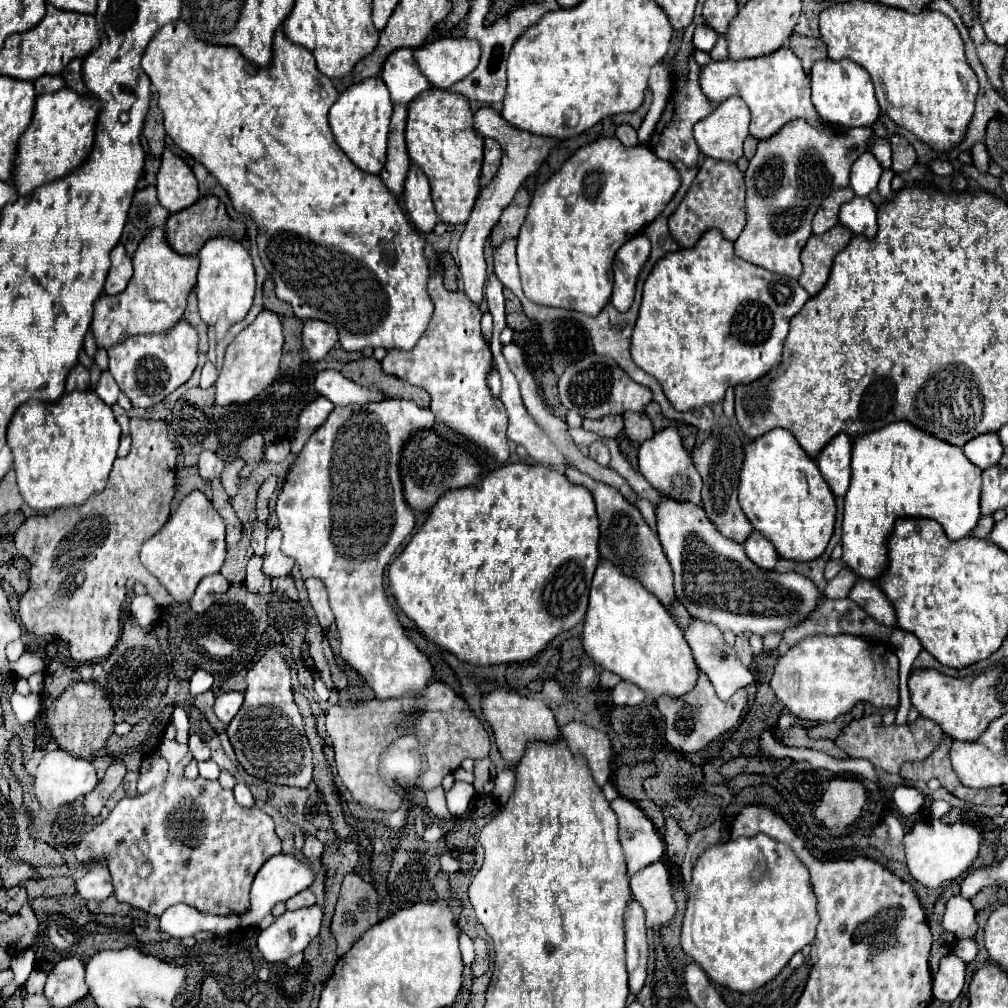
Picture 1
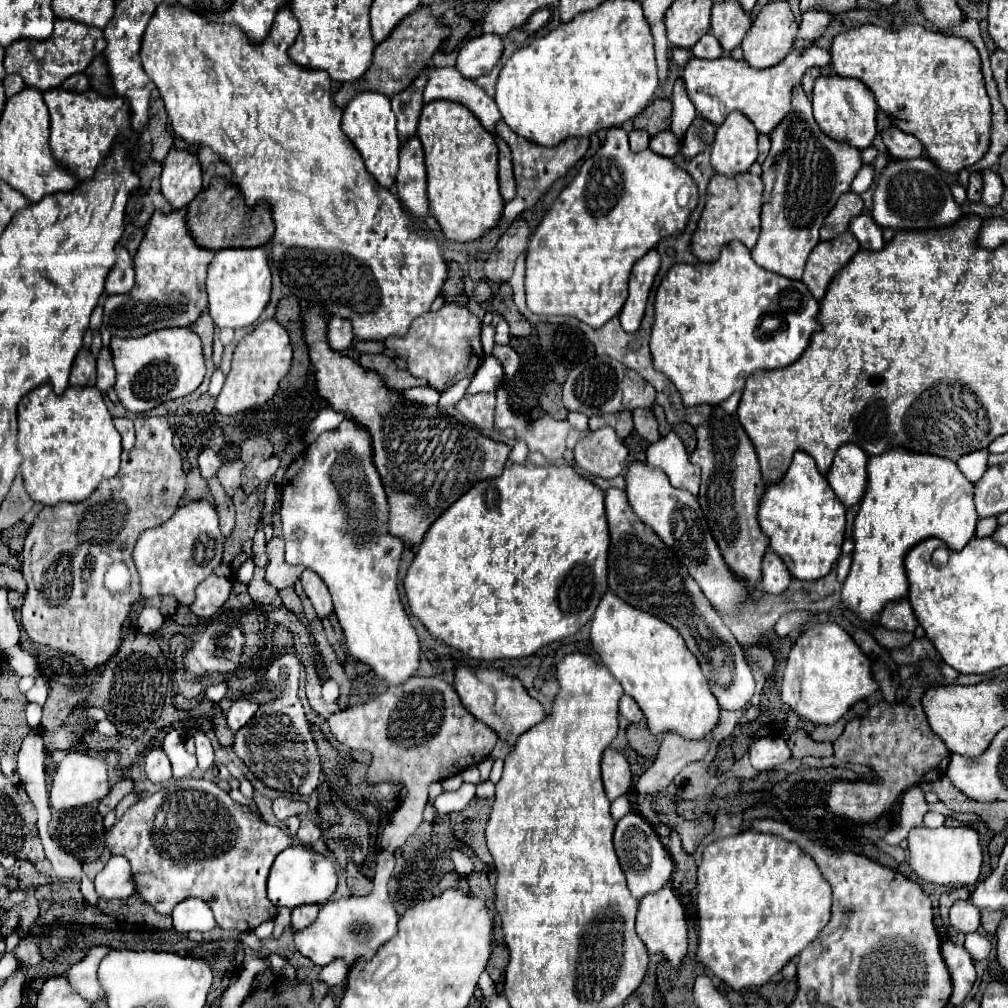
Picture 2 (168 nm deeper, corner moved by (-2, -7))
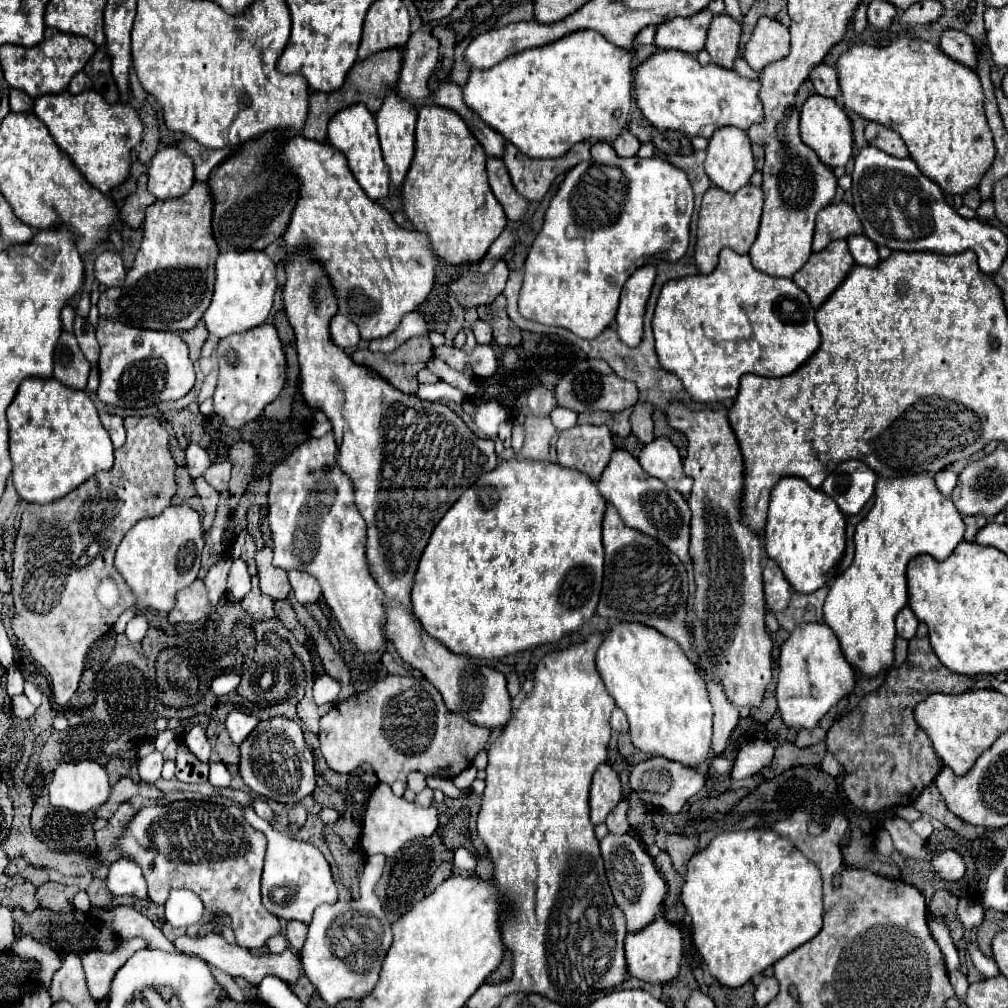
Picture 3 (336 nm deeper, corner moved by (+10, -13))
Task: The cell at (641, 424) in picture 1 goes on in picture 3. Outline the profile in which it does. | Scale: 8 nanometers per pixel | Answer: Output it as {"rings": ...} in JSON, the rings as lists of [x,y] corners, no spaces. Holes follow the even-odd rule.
{"rings":[[[637,403],[633,407],[633,413],[631,413],[631,431],[633,435],[641,441],[641,443],[651,443],[655,437],[653,437],[653,419],[651,419],[651,413],[653,413],[653,407],[647,405],[647,403]]]}

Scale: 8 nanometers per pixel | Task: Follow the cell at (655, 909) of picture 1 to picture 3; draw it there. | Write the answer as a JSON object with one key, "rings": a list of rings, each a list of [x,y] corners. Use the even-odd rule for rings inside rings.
{"rings":[[[657,915],[647,927],[627,933],[625,937],[625,957],[627,957],[627,971],[629,975],[647,981],[647,983],[667,983],[677,977],[679,963],[683,953],[683,939],[677,925],[667,921],[663,915]]]}

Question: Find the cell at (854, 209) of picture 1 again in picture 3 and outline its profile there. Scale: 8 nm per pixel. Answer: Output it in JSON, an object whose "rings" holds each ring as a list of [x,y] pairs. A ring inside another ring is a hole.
{"rings":[[[863,233],[847,237],[847,243],[849,243],[851,255],[853,255],[853,259],[855,259],[857,265],[875,267],[881,261],[879,253],[877,253],[877,245],[869,237],[865,237]]]}

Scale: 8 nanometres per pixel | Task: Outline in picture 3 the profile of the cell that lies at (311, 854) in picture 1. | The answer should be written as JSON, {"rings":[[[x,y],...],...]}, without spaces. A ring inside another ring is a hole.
{"rings":[[[293,805],[291,811],[289,811],[289,823],[293,827],[305,827],[305,821],[307,821],[307,811],[303,805]]]}

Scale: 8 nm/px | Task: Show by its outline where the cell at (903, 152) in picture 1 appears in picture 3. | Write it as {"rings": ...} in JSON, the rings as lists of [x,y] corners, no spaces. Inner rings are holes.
{"rings":[[[869,123],[865,127],[865,139],[869,145],[873,145],[885,153],[891,153],[895,157],[909,157],[909,151],[907,151],[903,139],[893,129],[887,129],[885,125]]]}

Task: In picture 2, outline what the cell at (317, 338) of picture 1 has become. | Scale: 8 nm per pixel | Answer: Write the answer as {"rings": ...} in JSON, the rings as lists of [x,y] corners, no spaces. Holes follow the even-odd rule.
{"rings":[[[333,317],[329,327],[327,327],[327,339],[331,349],[335,351],[345,351],[353,343],[353,327],[349,319],[337,319]]]}

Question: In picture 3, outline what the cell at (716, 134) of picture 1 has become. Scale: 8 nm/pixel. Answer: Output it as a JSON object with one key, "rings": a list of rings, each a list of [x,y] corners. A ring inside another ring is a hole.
{"rings":[[[719,127],[709,139],[705,173],[715,187],[735,193],[749,183],[755,171],[751,141],[745,131],[735,127]]]}

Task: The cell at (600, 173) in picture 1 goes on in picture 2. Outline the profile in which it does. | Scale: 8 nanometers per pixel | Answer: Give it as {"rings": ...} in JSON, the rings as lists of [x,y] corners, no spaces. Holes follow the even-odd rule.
{"rings":[[[619,127],[609,129],[601,149],[581,165],[577,177],[561,191],[531,237],[525,279],[527,307],[539,315],[575,317],[593,329],[603,327],[621,311],[623,329],[635,333],[661,265],[655,247],[665,237],[681,235],[695,207],[697,187],[687,171],[651,149],[633,153],[627,133]],[[683,185],[693,189],[687,207],[677,203],[677,191]]]}

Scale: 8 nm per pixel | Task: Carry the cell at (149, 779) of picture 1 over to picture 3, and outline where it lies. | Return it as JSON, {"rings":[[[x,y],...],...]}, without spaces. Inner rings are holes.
{"rings":[[[153,751],[147,757],[139,759],[139,777],[143,783],[155,783],[161,777],[161,767],[163,767],[163,757],[161,753]]]}

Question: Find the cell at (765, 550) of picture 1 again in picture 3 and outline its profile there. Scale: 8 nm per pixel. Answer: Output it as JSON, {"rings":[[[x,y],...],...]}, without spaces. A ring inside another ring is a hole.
{"rings":[[[771,559],[763,569],[763,591],[765,591],[765,603],[769,611],[779,613],[787,607],[791,597],[791,585],[787,583],[779,565]]]}

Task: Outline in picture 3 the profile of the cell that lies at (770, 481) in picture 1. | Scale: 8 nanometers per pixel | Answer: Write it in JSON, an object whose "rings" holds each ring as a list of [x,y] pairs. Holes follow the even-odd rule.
{"rings":[[[781,477],[771,491],[771,503],[765,523],[765,551],[781,567],[785,579],[799,593],[813,593],[821,589],[831,577],[835,565],[841,561],[845,551],[845,515],[839,511],[835,501],[821,489],[813,489],[801,477]]]}

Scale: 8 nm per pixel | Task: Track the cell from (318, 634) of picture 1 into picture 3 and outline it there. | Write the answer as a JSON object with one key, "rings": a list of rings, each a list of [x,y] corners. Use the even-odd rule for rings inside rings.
{"rings":[[[293,601],[293,609],[295,609],[295,613],[297,613],[299,623],[305,627],[307,635],[313,639],[313,643],[315,643],[315,647],[317,647],[317,655],[319,655],[319,657],[321,657],[321,661],[323,661],[325,673],[327,673],[329,677],[337,679],[337,681],[339,681],[339,685],[341,685],[341,693],[339,693],[339,697],[337,697],[337,701],[335,701],[335,703],[345,701],[347,697],[351,697],[351,695],[353,695],[353,687],[351,687],[351,683],[349,683],[349,679],[351,679],[349,669],[345,667],[345,663],[343,663],[341,655],[339,655],[339,653],[335,653],[335,649],[333,649],[333,647],[331,647],[331,643],[327,641],[325,633],[319,629],[317,621],[307,613],[307,609],[305,609],[303,605],[299,605],[297,601]]]}

